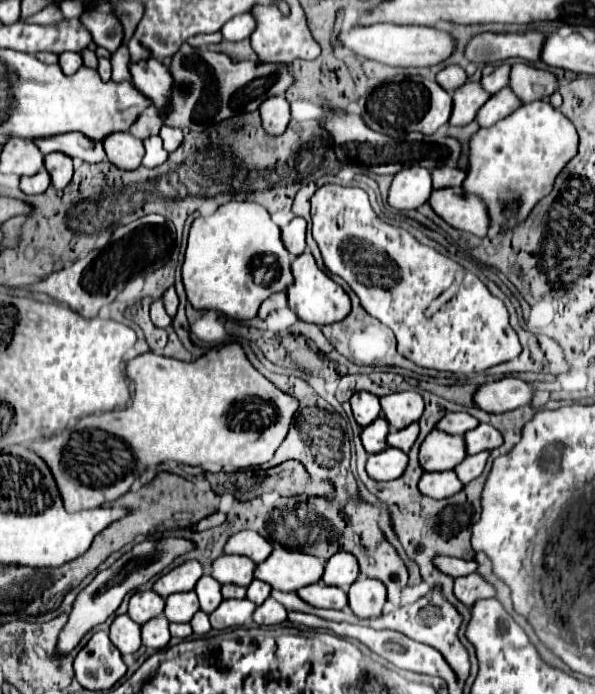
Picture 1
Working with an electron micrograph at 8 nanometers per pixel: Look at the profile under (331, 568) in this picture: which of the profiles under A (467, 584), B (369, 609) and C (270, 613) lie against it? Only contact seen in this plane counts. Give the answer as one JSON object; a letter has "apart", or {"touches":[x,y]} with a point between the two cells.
{"A":"apart","B":{"touches":[353,581]},"C":"apart"}

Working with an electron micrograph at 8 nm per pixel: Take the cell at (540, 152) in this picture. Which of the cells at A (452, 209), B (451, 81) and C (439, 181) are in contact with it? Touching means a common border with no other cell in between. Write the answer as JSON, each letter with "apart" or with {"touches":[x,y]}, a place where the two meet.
{"A":{"touches":[482,203]},"B":"apart","C":{"touches":[463,179]}}

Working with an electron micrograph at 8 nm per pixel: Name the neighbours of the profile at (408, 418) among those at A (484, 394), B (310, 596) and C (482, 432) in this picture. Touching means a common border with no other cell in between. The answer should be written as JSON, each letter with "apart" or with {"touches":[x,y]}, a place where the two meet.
{"A":"apart","B":"apart","C":"apart"}

